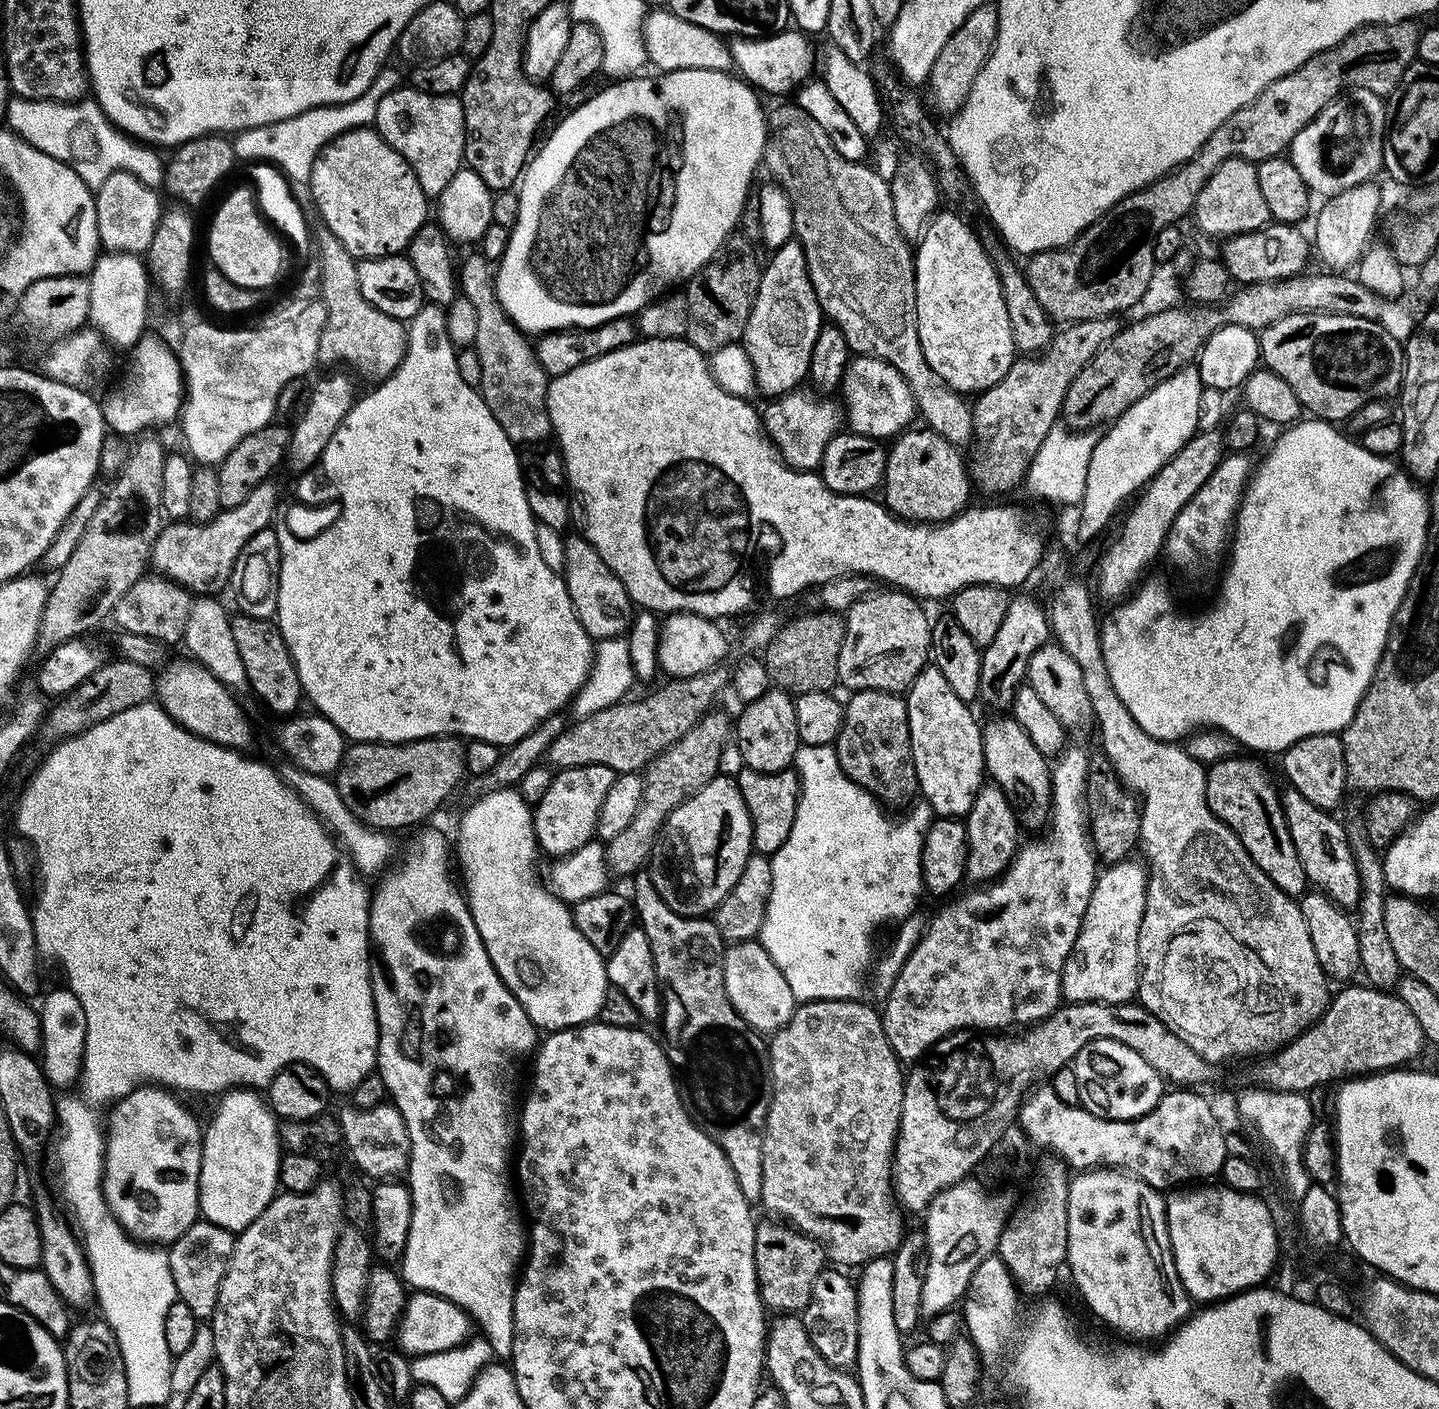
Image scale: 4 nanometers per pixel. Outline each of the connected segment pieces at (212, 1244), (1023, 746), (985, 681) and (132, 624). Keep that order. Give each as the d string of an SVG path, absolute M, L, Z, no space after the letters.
M197 1219L195 1224L182 1234L167 1249L170 1262L170 1274L174 1274L174 1286L179 1300L186 1302L194 1310L197 1320L204 1322L216 1311L218 1290L228 1265L228 1256L232 1253L233 1233L222 1226L214 1226L208 1220Z
M996 714L993 720L983 721L984 767L991 783L998 785L1006 794L1012 807L1049 809L1052 803L1052 770L1049 761L1030 742L1030 734L1022 730L1011 714Z
M1013 595L1006 606L1006 619L990 646L980 654L980 696L996 710L1004 710L1011 705L1016 691L1025 683L1030 658L1043 644L1049 643L1050 625L1045 605L1039 604L1032 596Z
M145 574L118 598L110 616L112 620L116 619L121 633L138 634L162 645L173 646L172 644L179 645L183 641L193 603L193 593L178 582L159 574Z

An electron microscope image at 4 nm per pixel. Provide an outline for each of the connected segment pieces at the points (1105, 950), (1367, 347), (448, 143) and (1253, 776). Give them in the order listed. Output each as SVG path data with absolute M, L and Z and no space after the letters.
M1119 860L1116 864L1107 865L1097 875L1080 933L1066 958L1062 974L1062 996L1065 1001L1126 1004L1137 995L1140 987L1138 934L1142 930L1146 910L1149 873L1149 869L1137 860Z
M1295 312L1259 329L1258 339L1263 367L1289 383L1290 390L1298 394L1301 409L1308 411L1309 408L1313 417L1329 422L1347 421L1354 410L1366 406L1372 400L1395 397L1404 380L1403 343L1392 338L1377 320L1333 312Z
M405 86L388 92L376 104L374 127L414 170L425 196L440 197L464 164L464 111L459 95L435 96Z
M1237 754L1220 760L1207 769L1206 798L1208 808L1242 842L1246 854L1265 872L1286 895L1299 898L1309 887L1302 862L1290 842L1284 808L1280 805L1280 792L1272 780L1256 764L1243 760Z

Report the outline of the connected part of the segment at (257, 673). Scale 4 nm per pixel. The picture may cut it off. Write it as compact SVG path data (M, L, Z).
M243 614L237 617L232 620L234 646L238 646L238 654L242 654L242 666L246 666L250 692L253 692L270 711L284 716L282 718L299 713L300 700L305 699L304 687L298 678L298 670L294 666L292 655L288 652L280 629L271 619L260 619Z

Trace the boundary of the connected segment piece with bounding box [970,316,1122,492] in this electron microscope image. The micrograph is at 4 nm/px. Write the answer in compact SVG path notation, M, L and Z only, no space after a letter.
M1103 316L1093 320L1077 320L1069 323L1065 332L1057 331L1052 341L1045 346L1043 352L1037 352L1031 358L1018 358L1006 370L1006 378L998 382L993 388L979 393L975 397L972 409L972 431L975 439L980 440L981 452L973 460L970 460L970 480L984 492L1008 492L1016 483L1018 485L1025 479L1028 468L1034 460L1039 447L1045 441L1052 427L1058 424L1062 416L1066 390L1070 382L1098 354L1105 340L1112 340L1120 331L1122 324L1116 316Z

